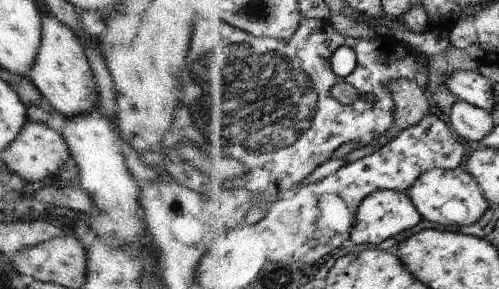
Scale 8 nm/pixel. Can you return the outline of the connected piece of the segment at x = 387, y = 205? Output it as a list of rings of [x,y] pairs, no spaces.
[[[381,190],[371,194],[360,207],[352,240],[356,244],[382,244],[388,238],[394,238],[394,236],[400,236],[404,232],[414,230],[424,219],[424,215],[408,192]]]

